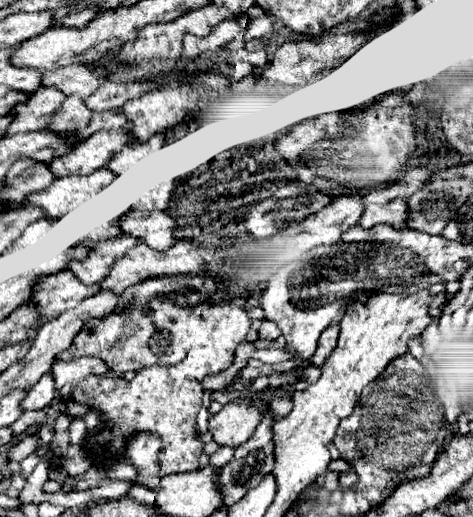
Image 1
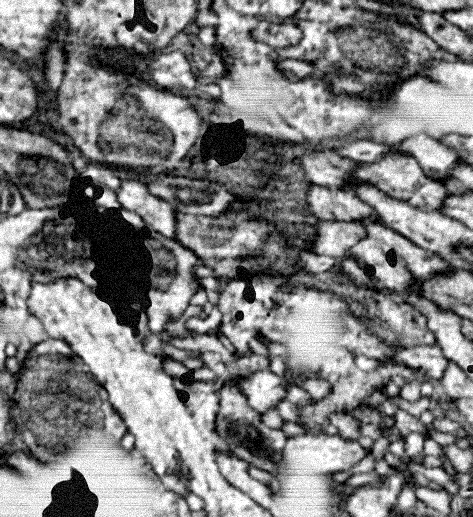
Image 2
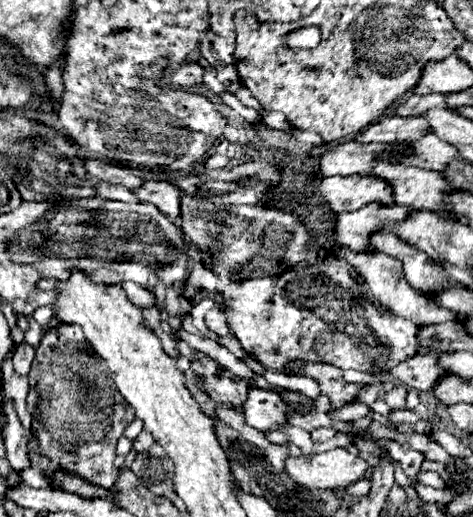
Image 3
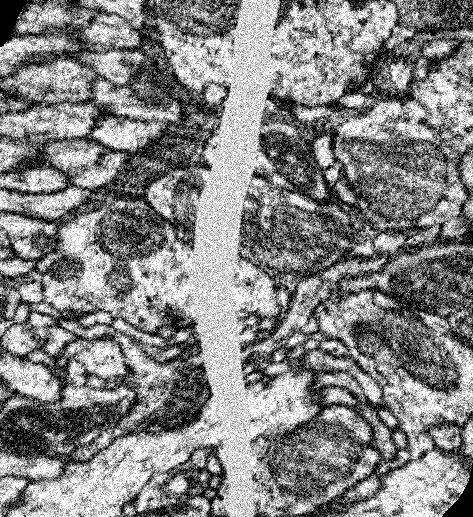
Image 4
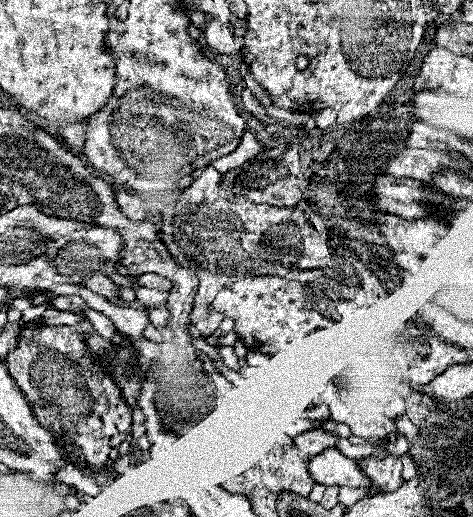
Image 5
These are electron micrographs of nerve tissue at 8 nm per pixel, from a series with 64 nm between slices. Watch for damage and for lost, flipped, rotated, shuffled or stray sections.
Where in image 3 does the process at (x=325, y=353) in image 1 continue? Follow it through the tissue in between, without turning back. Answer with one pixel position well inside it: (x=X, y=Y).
(x=141, y=297)

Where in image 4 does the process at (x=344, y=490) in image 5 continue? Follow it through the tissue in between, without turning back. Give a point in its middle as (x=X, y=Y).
(x=37, y=356)

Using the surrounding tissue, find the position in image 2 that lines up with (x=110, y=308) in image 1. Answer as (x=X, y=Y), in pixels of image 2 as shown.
(x=387, y=293)

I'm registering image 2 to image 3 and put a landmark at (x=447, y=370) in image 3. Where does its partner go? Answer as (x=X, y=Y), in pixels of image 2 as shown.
(x=460, y=363)

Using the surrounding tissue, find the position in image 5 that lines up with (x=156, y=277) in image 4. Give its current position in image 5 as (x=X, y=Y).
(x=291, y=318)

